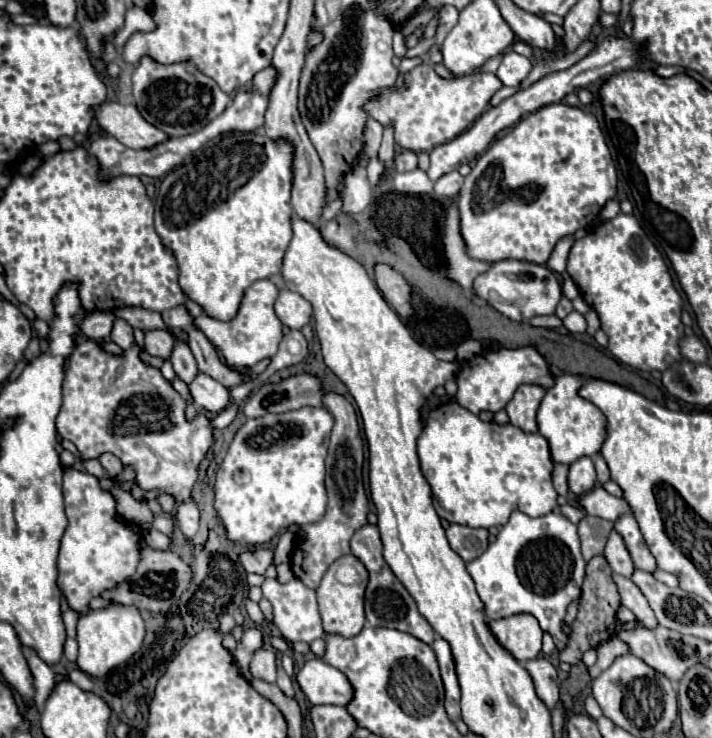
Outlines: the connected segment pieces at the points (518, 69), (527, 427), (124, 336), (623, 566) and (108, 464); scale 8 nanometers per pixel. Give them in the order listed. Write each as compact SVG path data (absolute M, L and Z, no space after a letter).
M506 50L500 68L496 70L496 76L504 86L518 86L532 70L532 62L514 50Z
M532 384L520 386L514 392L514 398L506 404L510 422L514 426L520 426L520 430L524 430L524 432L536 432L538 430L536 412L538 412L538 406L540 406L544 394L546 394L546 390L542 386L532 386Z
M116 320L110 338L112 338L112 342L116 342L122 350L132 348L132 344L134 344L134 332L132 332L132 326L128 326L124 320Z
M612 530L612 534L608 536L608 544L604 548L604 558L608 560L612 572L630 578L632 570L634 570L634 562L630 558L630 552L624 544L624 540L620 538L620 534L616 530Z
M100 454L100 464L104 466L104 470L110 474L110 476L116 476L116 472L122 470L122 462L120 458L116 458L114 454Z

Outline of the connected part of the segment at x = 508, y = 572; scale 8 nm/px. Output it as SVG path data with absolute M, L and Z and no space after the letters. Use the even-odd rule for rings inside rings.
M512 512L512 518L508 520L506 526L502 526L498 538L488 546L488 550L480 558L468 562L466 568L476 584L480 600L486 606L488 620L500 620L512 614L532 614L538 618L542 630L552 634L558 650L566 648L568 636L562 632L562 622L570 602L580 598L580 588L586 568L586 562L580 554L580 540L576 526L566 516L562 516L560 512L550 512L540 518L530 518L522 512Z

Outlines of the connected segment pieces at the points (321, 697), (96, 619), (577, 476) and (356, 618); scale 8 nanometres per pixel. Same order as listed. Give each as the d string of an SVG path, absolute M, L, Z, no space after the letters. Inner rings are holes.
M312 658L304 664L298 672L298 684L314 706L348 706L352 702L352 684L348 678L322 658Z
M112 604L104 610L92 610L88 614L84 614L78 620L78 668L94 678L100 678L104 674L108 674L112 668L124 664L126 660L130 660L136 650L140 650L142 640L144 640L144 620L140 616L140 612L134 606L122 606L122 604Z
M578 458L576 462L570 464L570 472L568 472L568 488L572 494L582 496L586 492L590 492L596 486L596 472L594 472L594 464L590 458Z
M352 554L338 558L328 568L328 572L324 574L324 578L322 578L322 582L320 582L318 590L316 590L318 606L320 606L320 616L322 616L322 624L324 624L324 632L326 634L338 634L338 636L344 636L344 638L352 638L352 636L356 636L364 628L364 624L366 624L366 618L364 618L364 590L366 590L366 584L368 584L368 570ZM340 566L354 568L356 574L358 574L356 582L352 582L352 584L342 582L338 578L338 568Z

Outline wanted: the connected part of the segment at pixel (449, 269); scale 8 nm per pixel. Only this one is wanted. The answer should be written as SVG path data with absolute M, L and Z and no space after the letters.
M450 204L446 208L442 246L444 246L444 258L446 258L446 278L460 284L468 294L474 296L472 282L476 276L488 270L490 264L468 256L464 238L460 238L460 216L456 210L456 204Z

